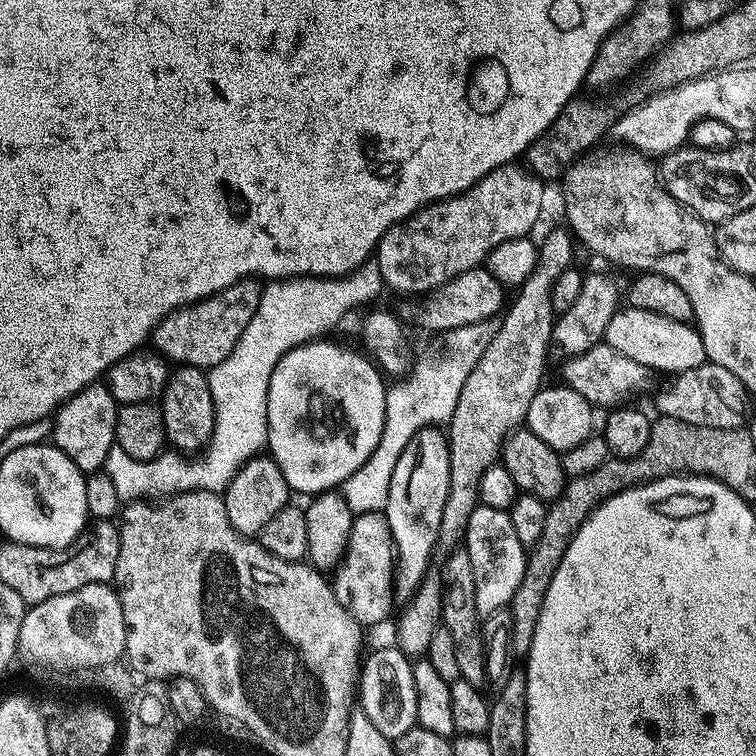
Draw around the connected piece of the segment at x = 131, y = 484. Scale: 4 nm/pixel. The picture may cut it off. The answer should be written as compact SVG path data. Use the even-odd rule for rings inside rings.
M368 258L364 260L363 263L357 265L357 267L349 271L347 274L343 275L333 275L333 276L319 276L319 275L290 275L287 278L272 278L263 285L260 301L258 302L258 308L254 310L253 317L250 318L249 324L241 332L241 336L237 338L237 342L233 349L230 350L228 357L223 358L222 362L214 365L210 371L207 373L208 386L210 388L210 394L212 395L212 402L214 408L215 418L212 422L212 430L210 435L207 437L206 445L208 444L208 449L204 452L204 457L201 460L187 460L187 455L181 454L176 450L165 450L156 457L155 460L135 460L130 458L130 454L126 454L126 450L121 448L112 447L109 451L109 456L106 458L103 464L103 471L107 472L110 482L114 482L114 487L118 489L118 494L120 495L121 501L124 502L144 502L149 498L148 496L160 496L156 498L167 498L170 496L177 495L182 492L197 492L198 490L206 490L207 492L218 492L223 493L224 489L227 488L228 483L236 477L236 472L243 466L247 464L249 460L261 455L265 451L266 445L268 443L268 391L270 390L270 378L274 374L274 366L278 366L280 361L286 353L292 348L300 347L302 342L308 342L313 339L312 336L315 332L326 332L330 328L334 327L344 315L347 314L351 308L356 308L359 304L364 304L367 300L372 300L376 296L376 291L379 288L383 289L385 287L385 282L380 276L380 267L375 258Z

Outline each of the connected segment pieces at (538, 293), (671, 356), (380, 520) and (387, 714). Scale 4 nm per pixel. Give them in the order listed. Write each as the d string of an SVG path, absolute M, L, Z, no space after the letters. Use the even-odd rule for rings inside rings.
M561 228L541 239L530 278L517 289L513 304L507 305L504 321L499 321L490 346L486 346L482 358L470 370L462 394L458 394L458 406L454 406L454 414L446 425L450 454L450 486L446 506L442 506L442 522L448 522L446 528L456 526L458 530L462 524L468 524L470 514L481 507L482 474L501 459L504 441L525 423L530 402L542 388L544 351L550 348L554 323L553 284L558 274L573 263L573 237Z
M627 306L621 307L610 318L604 340L618 354L642 362L642 366L652 369L653 373L672 372L679 374L705 363L704 343L699 331L691 323L683 324L674 318L654 314L650 310L638 310Z
M361 512L353 519L348 551L344 553L343 561L336 574L336 580L334 576L336 597L348 605L352 617L359 624L362 626L380 624L387 618L388 611L392 608L392 592L394 593L394 545L392 531L388 529L388 518L384 512Z
M389 646L380 648L377 652L367 653L360 670L358 681L358 704L382 730L382 734L395 742L406 730L417 727L416 722L416 695L414 694L414 674L412 673L413 661L405 656L399 648Z

